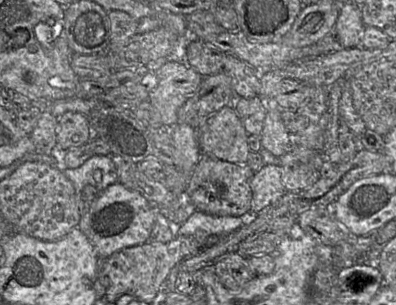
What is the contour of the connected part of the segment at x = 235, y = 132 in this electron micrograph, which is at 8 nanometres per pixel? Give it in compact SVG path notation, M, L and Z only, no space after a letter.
M225 106L211 114L196 130L202 154L247 165L248 133L234 107Z

